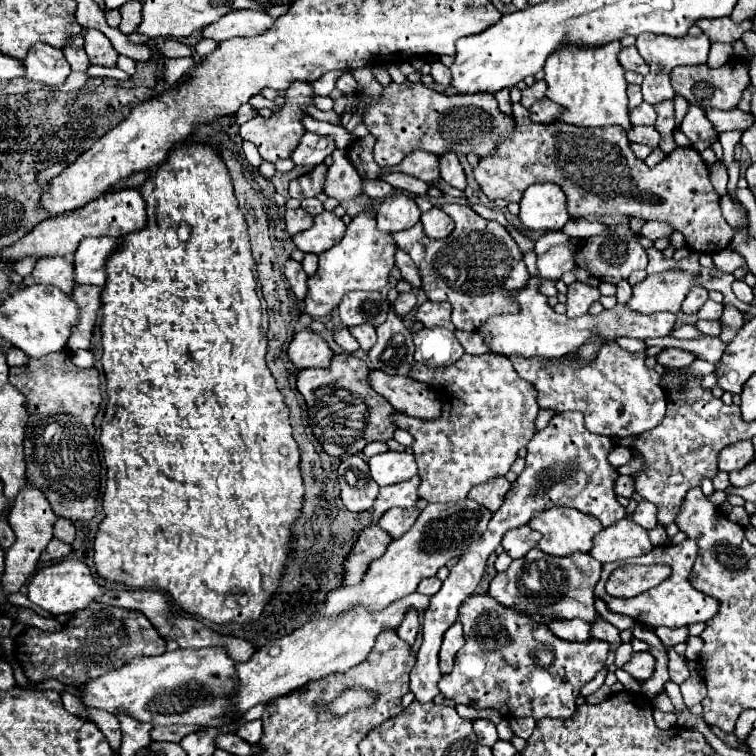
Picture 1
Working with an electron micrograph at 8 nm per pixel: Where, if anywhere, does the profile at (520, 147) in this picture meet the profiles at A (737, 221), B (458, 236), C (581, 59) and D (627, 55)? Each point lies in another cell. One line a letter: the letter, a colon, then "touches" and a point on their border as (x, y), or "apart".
A: touches (724, 217)
B: apart
C: touches (587, 127)
D: apart

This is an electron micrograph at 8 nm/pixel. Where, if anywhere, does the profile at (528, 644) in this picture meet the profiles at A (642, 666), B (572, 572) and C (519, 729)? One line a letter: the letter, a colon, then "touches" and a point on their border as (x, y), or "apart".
A: apart
B: touches (515, 610)
C: touches (523, 716)

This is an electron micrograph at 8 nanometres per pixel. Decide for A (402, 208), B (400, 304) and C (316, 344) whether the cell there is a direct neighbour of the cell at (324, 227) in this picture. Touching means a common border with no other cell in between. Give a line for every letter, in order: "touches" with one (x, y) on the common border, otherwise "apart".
A: apart
B: apart
C: apart

